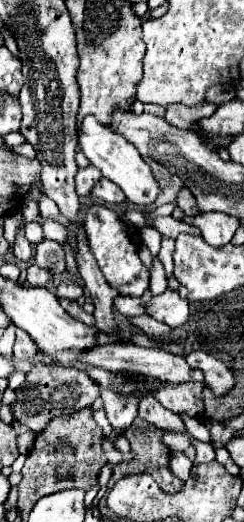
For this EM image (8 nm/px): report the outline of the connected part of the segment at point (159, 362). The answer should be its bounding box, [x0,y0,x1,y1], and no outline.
[81,344,203,384]

